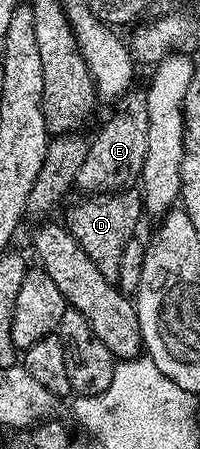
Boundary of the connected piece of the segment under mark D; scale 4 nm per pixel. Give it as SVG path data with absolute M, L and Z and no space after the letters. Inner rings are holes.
M131 187L121 193L100 193L96 199L82 199L66 213L64 218L70 234L84 247L88 259L100 267L106 277L114 279L118 276L118 264L122 254L122 246L128 243L139 232L138 220L144 217L144 206L141 192Z

